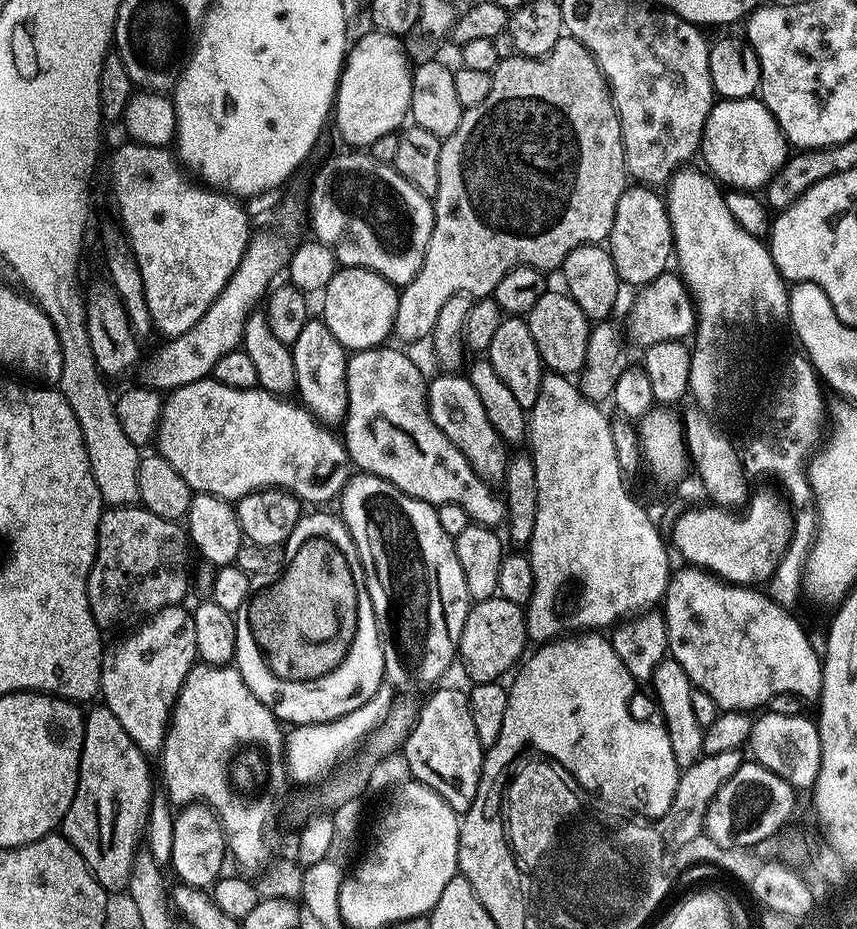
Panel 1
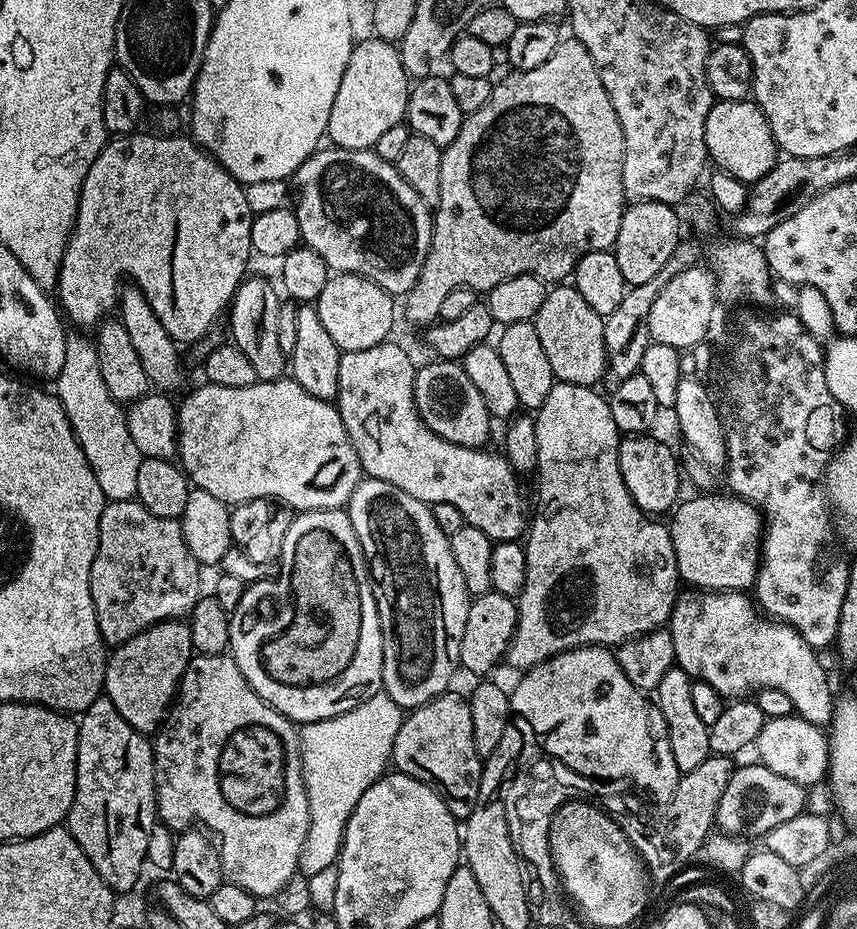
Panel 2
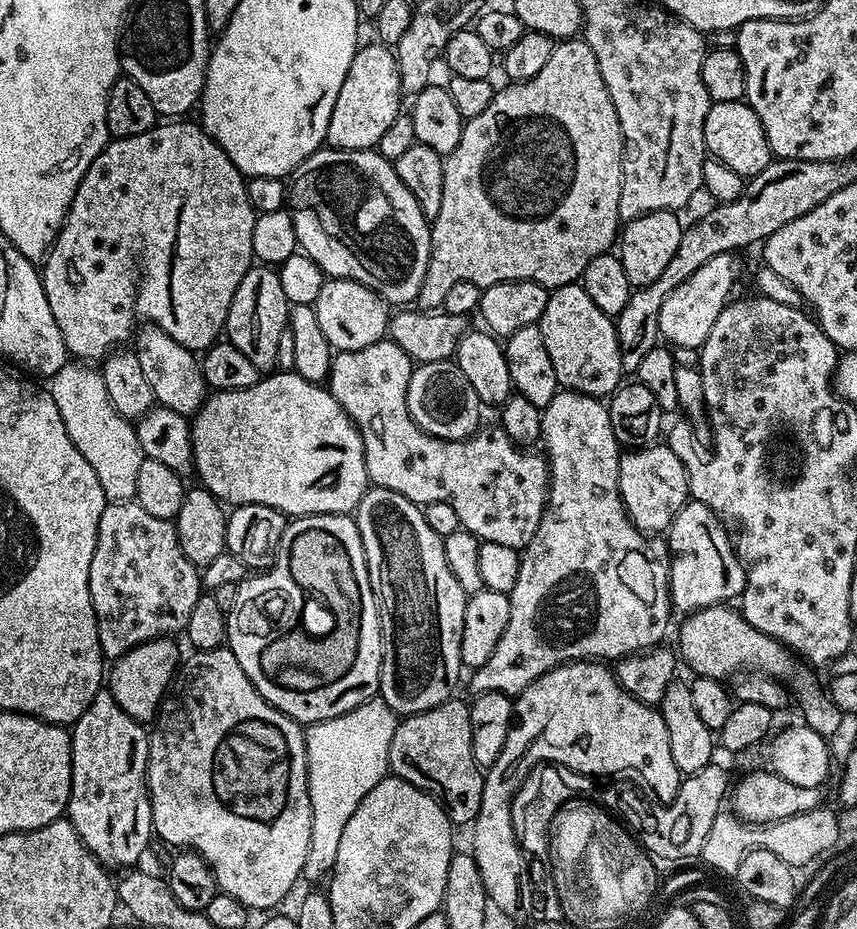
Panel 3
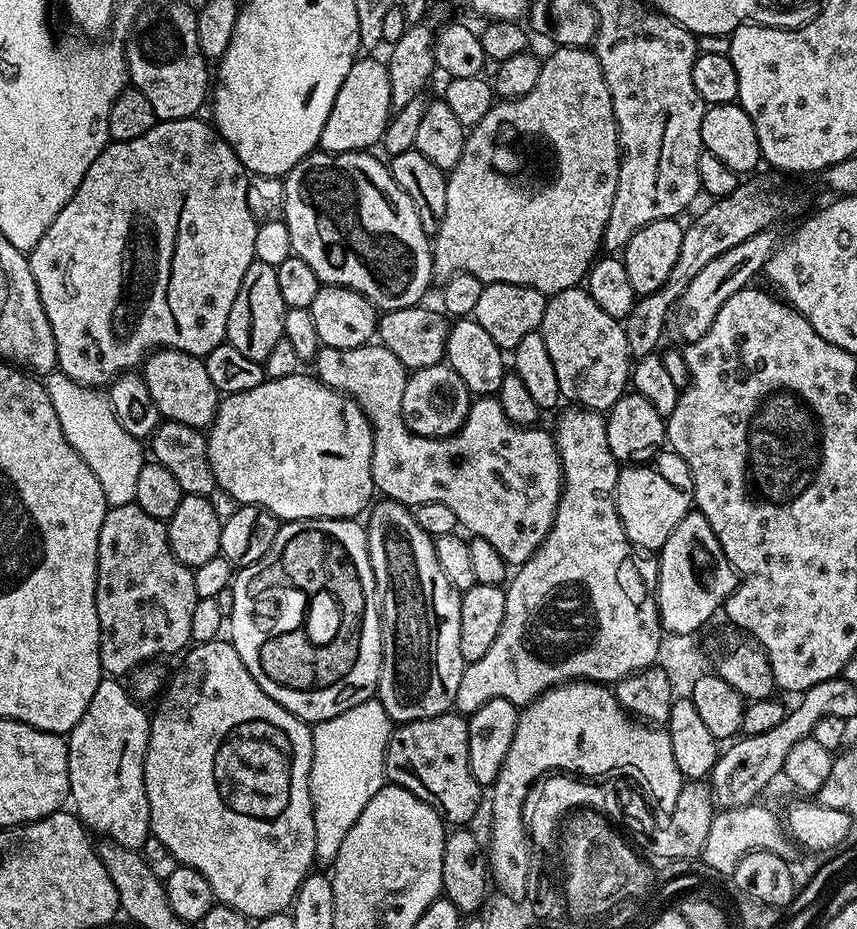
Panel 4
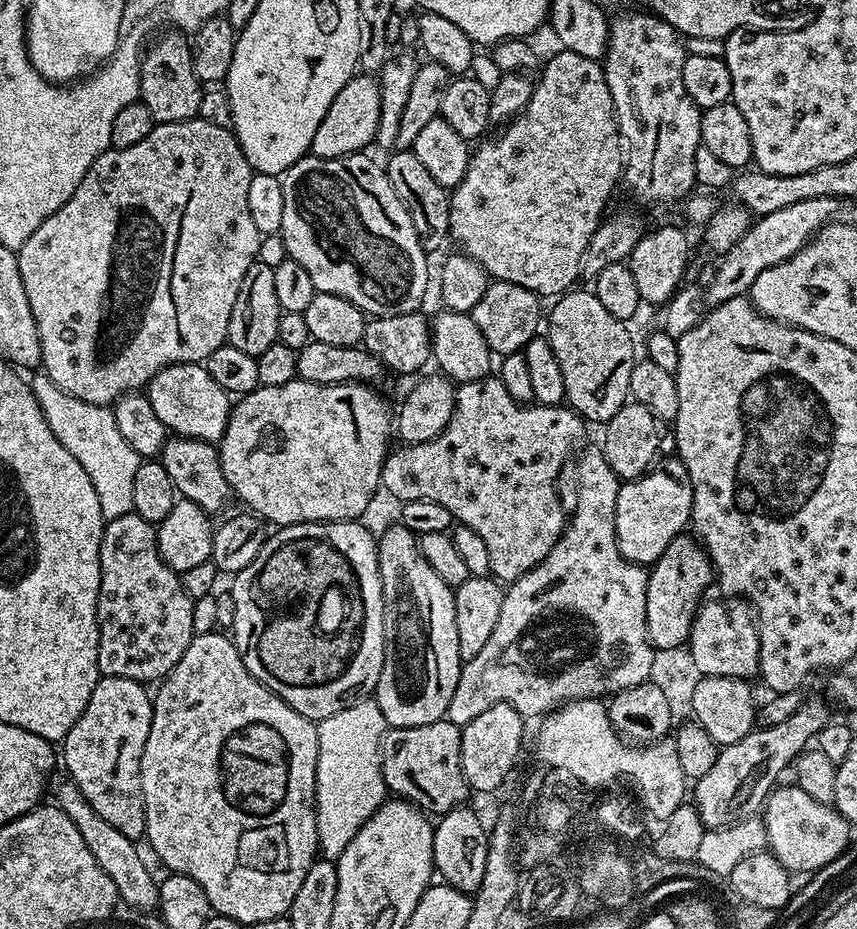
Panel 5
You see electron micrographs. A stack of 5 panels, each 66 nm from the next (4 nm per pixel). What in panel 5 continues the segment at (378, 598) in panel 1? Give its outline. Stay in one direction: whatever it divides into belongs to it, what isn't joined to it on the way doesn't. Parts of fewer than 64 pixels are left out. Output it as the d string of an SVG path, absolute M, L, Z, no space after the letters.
M403 526L395 527L379 533L376 545L384 595L384 665L376 683L374 699L382 710L385 725L409 728L426 726L447 717L450 698L454 698L454 686L458 686L462 661L458 650L455 591L434 574L434 568L422 554L416 533Z

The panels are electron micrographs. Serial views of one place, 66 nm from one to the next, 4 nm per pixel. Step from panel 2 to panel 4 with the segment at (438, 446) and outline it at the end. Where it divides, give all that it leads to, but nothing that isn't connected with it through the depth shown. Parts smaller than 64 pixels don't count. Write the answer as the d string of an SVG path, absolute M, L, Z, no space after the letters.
M369 342L357 348L321 347L320 351L316 354L314 367L316 367L314 369L316 379L322 381L328 388L334 388L338 392L343 392L344 395L351 398L366 414L366 418L372 427L372 437L374 438L372 483L375 491L381 497L394 500L397 504L405 506L415 506L425 504L426 502L442 502L442 506L446 506L453 512L457 525L461 529L465 528L465 530L463 529L465 533L486 538L486 542L490 542L494 546L494 550L498 550L498 554L502 554L502 558L509 566L525 564L538 550L538 546L542 546L542 542L554 522L554 514L560 501L560 491L564 489L564 471L560 465L560 452L556 449L556 437L551 431L543 432L543 427L540 426L519 428L514 422L510 422L510 418L506 416L506 410L502 410L499 399L495 395L491 395L473 399L464 425L450 436L422 437L416 433L412 433L407 428L406 422L403 421L402 414L402 396L410 375L409 369L404 368L402 362L398 362L398 358L394 358L394 354L390 354L390 350L386 350L384 345L379 342Z

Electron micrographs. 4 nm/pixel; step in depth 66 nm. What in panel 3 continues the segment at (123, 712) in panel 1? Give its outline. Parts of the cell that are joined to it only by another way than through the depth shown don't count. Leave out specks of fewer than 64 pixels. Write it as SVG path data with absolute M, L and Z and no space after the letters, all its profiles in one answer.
M161 638L139 644L126 654L122 654L111 665L110 691L112 696L120 703L122 710L126 710L126 714L130 714L135 720L155 721L160 711L161 701L165 699L182 663L180 648L175 644L176 642L172 638Z

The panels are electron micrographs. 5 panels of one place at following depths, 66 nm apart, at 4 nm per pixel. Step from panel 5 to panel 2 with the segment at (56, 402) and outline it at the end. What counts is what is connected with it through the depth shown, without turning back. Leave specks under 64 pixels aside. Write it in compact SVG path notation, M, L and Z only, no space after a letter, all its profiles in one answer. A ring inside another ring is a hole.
M68 326L62 330L66 360L58 381L58 391L80 428L86 454L90 458L94 482L104 503L139 501L138 466L142 455L141 449L136 449L139 448L137 441L130 439L121 413L116 413L117 405L107 392L97 368L93 345L83 344L72 330ZM100 480L102 482L99 482Z

